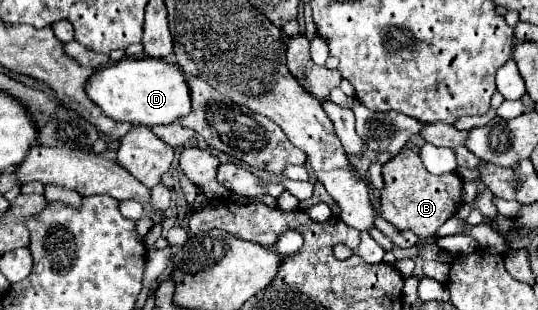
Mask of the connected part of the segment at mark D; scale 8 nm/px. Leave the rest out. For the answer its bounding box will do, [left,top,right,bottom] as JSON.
[85,58,191,128]

